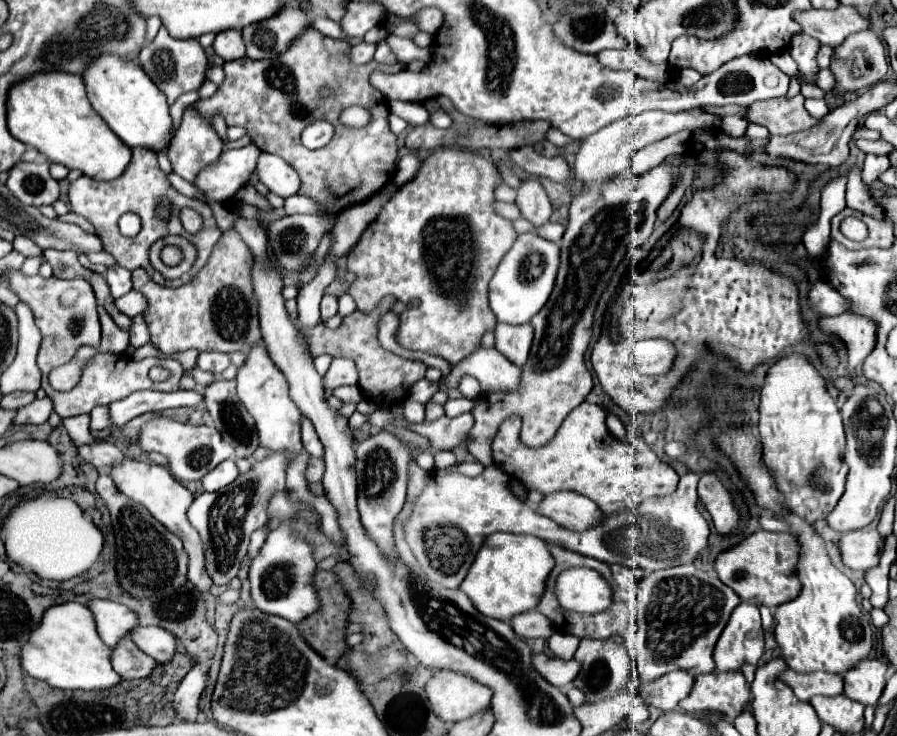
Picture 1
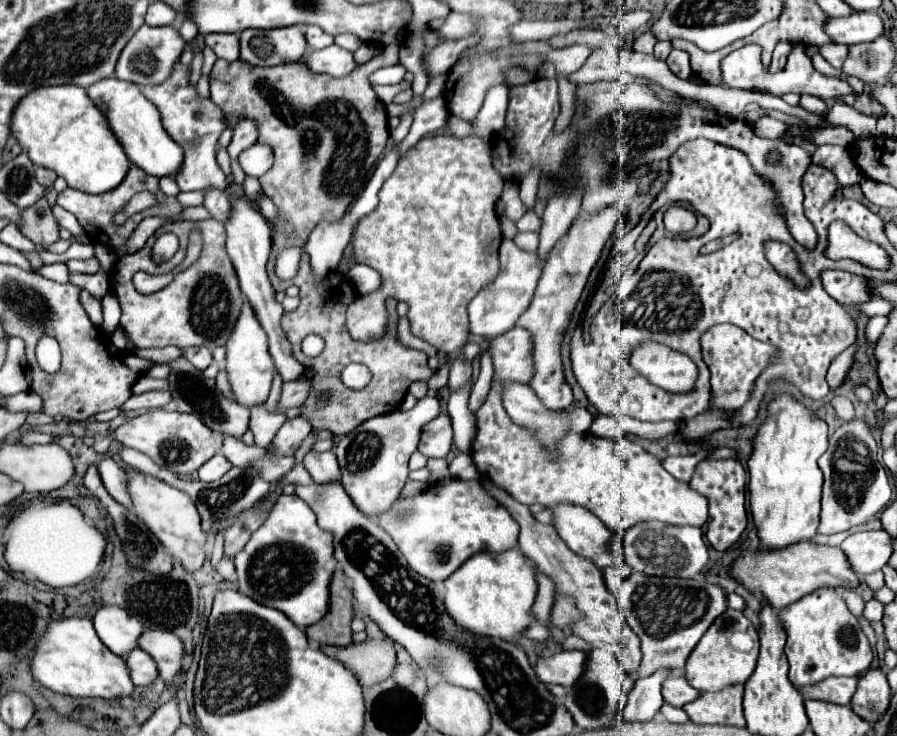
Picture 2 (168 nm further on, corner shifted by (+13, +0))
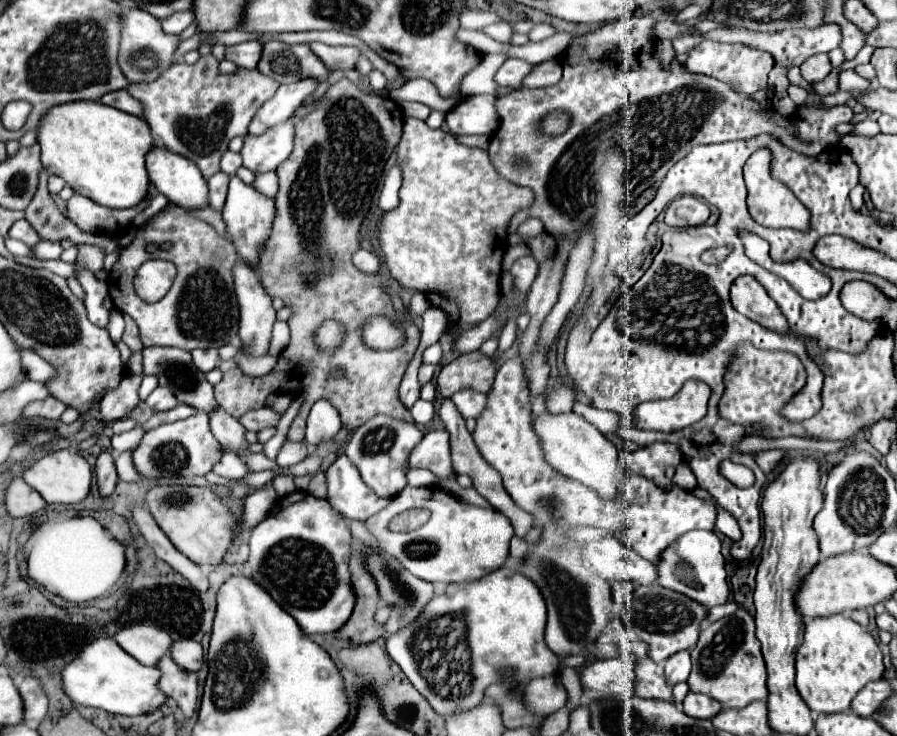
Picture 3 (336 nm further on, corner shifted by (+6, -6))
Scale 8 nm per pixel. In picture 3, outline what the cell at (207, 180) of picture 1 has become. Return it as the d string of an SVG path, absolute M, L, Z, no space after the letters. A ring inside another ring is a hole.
M301 79L293 85L279 85L275 95L265 101L259 111L255 113L249 133L251 135L261 135L265 127L273 127L273 123L281 123L281 119L287 119L293 115L293 111L301 105L301 101L315 91L317 83L313 79Z

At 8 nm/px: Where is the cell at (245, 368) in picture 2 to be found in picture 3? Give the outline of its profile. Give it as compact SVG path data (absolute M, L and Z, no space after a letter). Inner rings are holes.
M241 259L233 267L233 281L235 281L237 303L239 303L239 337L241 337L241 343L245 345L243 351L249 353L249 355L255 355L255 357L267 355L267 347L269 347L269 341L271 341L271 329L273 329L273 323L275 323L273 299L263 289L257 271Z

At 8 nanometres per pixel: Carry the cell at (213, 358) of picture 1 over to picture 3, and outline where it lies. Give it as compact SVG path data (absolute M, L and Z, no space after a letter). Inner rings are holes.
M193 349L191 355L193 355L193 363L199 371L207 373L217 367L217 361L219 361L217 349Z

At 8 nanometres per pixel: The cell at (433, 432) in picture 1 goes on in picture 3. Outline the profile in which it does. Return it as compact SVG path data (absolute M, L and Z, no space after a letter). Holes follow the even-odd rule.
M429 431L421 439L421 443L411 451L407 459L407 467L423 467L433 471L437 477L447 479L453 473L451 467L451 449L449 449L449 433L447 431Z

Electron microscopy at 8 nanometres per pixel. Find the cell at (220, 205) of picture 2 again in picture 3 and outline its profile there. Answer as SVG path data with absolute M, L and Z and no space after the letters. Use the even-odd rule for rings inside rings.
M217 171L213 177L207 179L209 183L209 207L221 211L225 197L227 197L227 185L229 185L229 175L223 171Z

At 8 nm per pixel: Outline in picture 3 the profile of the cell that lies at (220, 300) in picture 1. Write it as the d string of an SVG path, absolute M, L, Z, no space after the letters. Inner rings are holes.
M171 207L155 215L141 231L135 233L131 245L121 251L117 263L107 273L105 283L115 307L137 321L143 347L171 345L185 351L193 351L197 347L201 349L221 347L237 337L239 311L237 311L237 299L233 295L233 275L231 275L235 261L237 251L229 239L217 235L217 231L209 223L193 217L189 211L181 207ZM166 242L171 243L171 249L158 249L153 253L145 251L147 243ZM153 257L175 263L177 277L165 299L149 305L133 293L133 275L137 273L137 267L141 267L141 263Z

